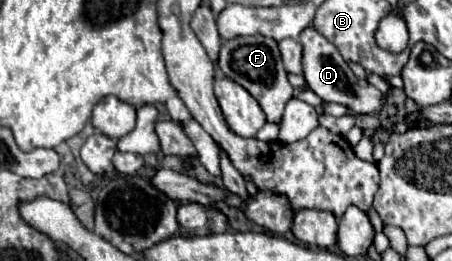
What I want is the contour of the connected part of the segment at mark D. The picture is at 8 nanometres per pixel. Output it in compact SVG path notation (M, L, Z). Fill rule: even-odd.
M308 27L300 33L298 37L300 45L302 45L302 69L304 69L304 77L306 77L306 85L326 103L334 101L340 105L346 105L348 109L352 109L354 113L378 113L382 103L384 103L384 95L372 87L368 81L358 79L350 65L342 59L340 51L324 37L320 35L314 27Z

